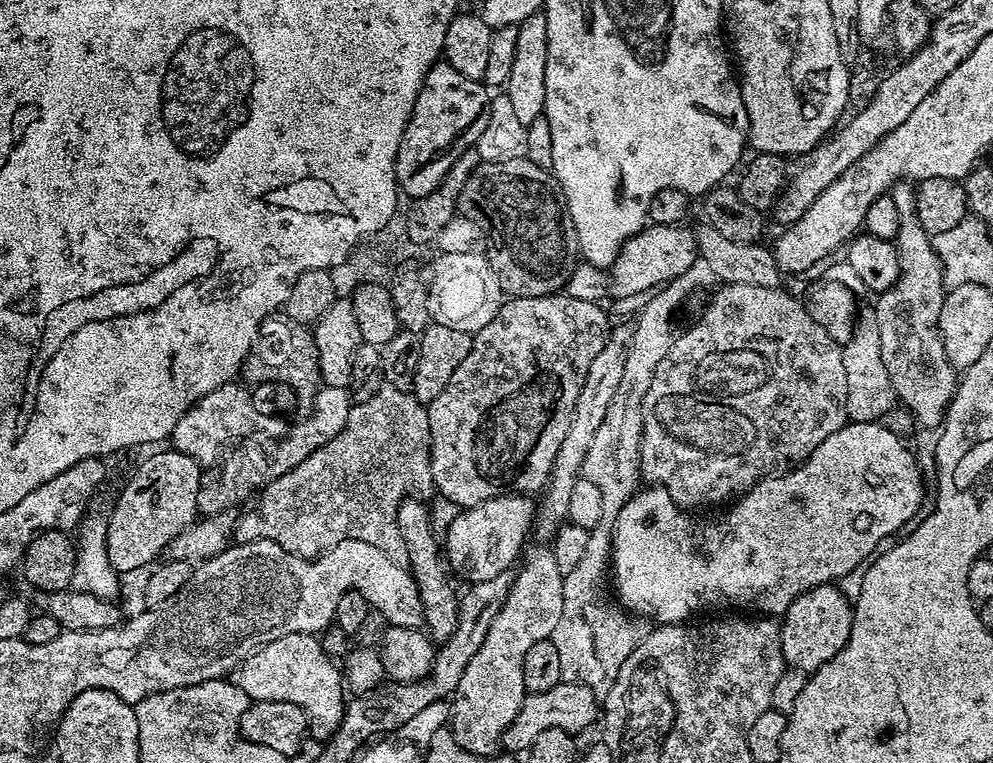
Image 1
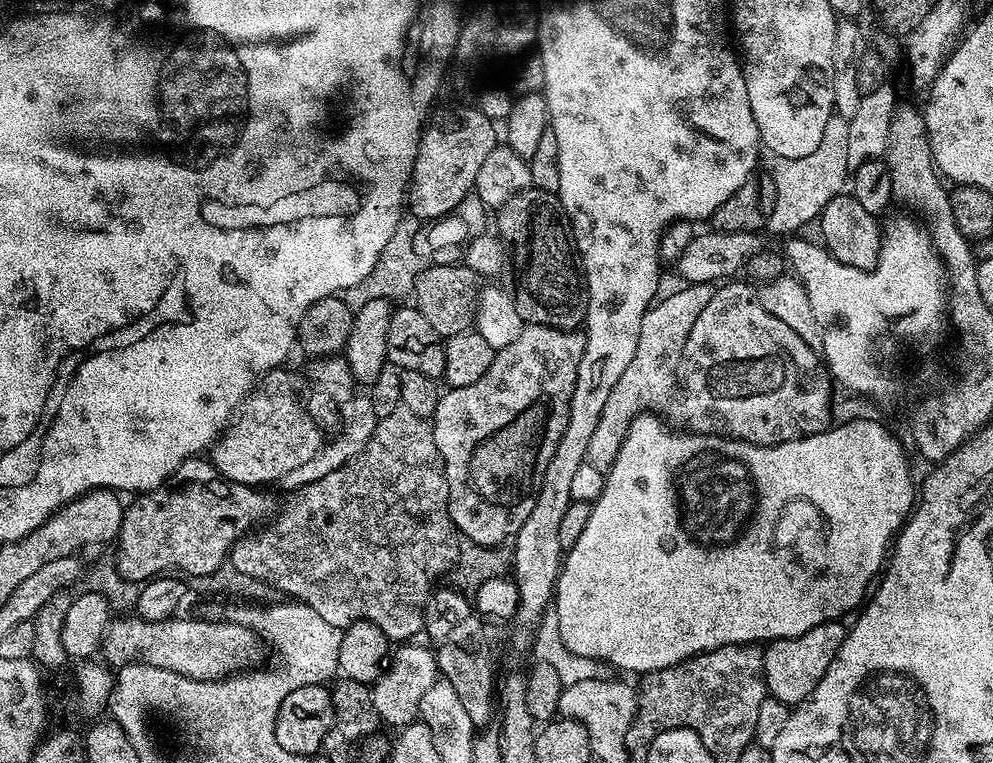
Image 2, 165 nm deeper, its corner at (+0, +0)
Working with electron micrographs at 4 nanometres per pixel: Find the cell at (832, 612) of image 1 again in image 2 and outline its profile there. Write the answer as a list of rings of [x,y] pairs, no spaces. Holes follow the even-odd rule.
[[[840,620],[822,622],[822,626],[814,626],[814,630],[806,630],[806,634],[798,634],[794,638],[773,640],[764,648],[764,681],[771,699],[789,706],[801,704],[822,682],[822,674],[834,662],[834,654],[842,646],[846,628]]]

